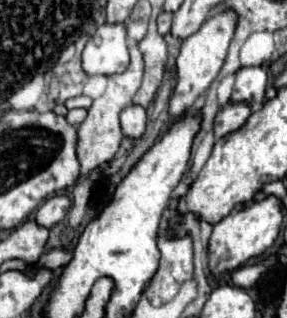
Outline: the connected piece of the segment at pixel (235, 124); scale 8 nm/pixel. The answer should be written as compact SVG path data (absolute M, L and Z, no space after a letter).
M233 102L225 104L215 116L215 138L221 138L225 134L239 130L247 122L249 114L251 114L251 108L243 102L241 104L233 104Z

